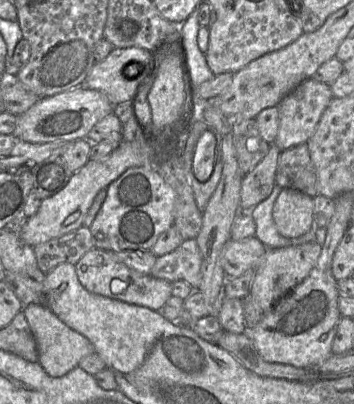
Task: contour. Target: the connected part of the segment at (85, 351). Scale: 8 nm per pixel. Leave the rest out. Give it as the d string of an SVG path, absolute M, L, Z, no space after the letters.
M29 304L23 309L37 344L39 363L49 376L62 377L84 357L95 353L93 344L85 336L64 324L46 305Z

